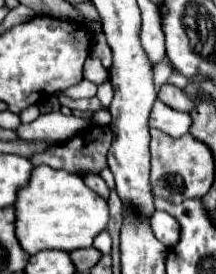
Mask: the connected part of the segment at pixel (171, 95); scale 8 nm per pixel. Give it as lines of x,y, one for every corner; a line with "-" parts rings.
164,84
164,86
160,88
160,92
158,92
158,98
160,98
166,106
170,106
170,108
174,108
174,110
178,110
178,112
192,112
192,110
194,110
194,102
188,100
188,96
186,96
180,88
176,88
176,86

